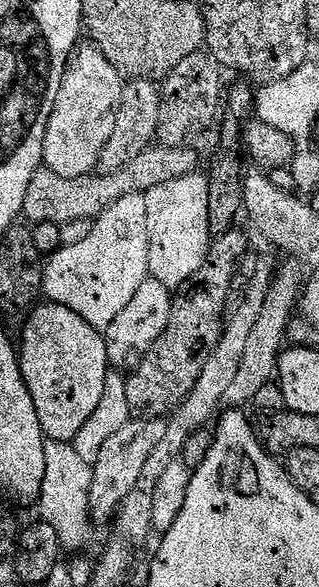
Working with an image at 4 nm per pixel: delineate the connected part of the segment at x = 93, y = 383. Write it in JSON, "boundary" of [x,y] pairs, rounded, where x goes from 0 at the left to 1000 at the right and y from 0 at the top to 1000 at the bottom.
{"boundary":[[[135,516],[97,537],[97,555],[66,564],[72,595],[60,601],[60,620],[72,624],[72,644],[91,659],[91,673],[116,693],[122,719],[138,739],[163,751],[232,753],[235,743],[285,717],[335,670],[335,583],[326,569],[307,567],[241,530],[169,516]]]}

